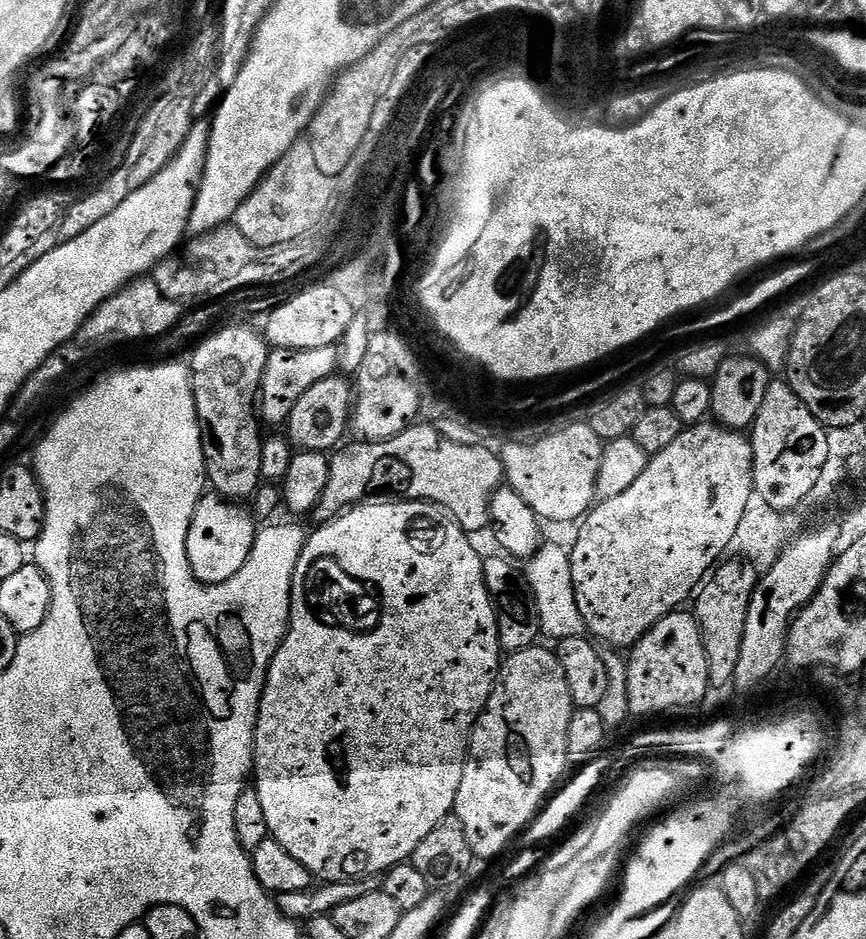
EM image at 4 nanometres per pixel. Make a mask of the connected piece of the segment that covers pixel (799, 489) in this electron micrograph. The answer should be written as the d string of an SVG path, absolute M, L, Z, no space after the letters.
M773 379L766 390L766 398L762 398L762 410L758 410L756 420L750 429L752 442L752 486L769 502L774 510L786 512L806 498L817 486L822 468L826 464L830 451L828 444L829 429L821 424L819 418L804 405L802 398L783 379Z

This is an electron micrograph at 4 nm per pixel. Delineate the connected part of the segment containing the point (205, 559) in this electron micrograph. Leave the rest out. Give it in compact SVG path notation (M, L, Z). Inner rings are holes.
M219 494L201 496L194 510L194 518L190 522L186 550L192 573L203 584L226 582L234 578L234 574L238 574L242 566L246 566L256 541L258 520L247 507L244 507L243 503L230 501Z

